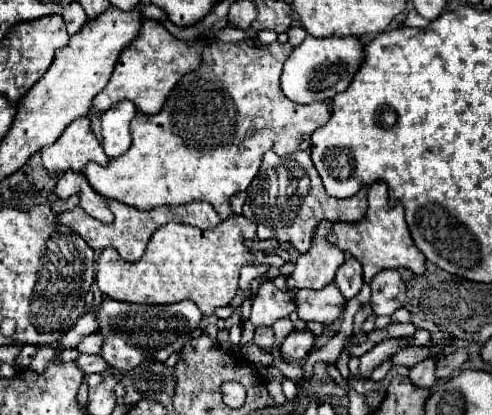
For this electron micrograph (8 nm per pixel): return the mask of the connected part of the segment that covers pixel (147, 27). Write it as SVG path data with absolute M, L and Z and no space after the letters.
M145 20L141 34L133 40L119 56L119 64L115 66L109 84L93 98L93 108L97 112L109 110L113 104L121 100L131 100L145 114L157 114L161 106L165 106L165 98L173 92L173 86L189 74L189 70L197 70L201 66L201 50L205 48L205 40L197 40L193 44L175 38L167 28L157 20Z

